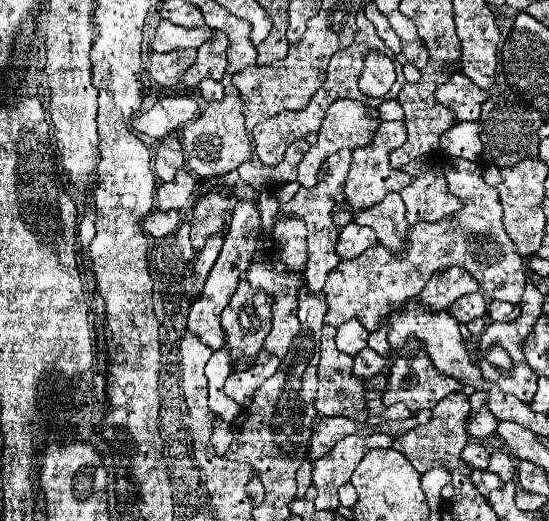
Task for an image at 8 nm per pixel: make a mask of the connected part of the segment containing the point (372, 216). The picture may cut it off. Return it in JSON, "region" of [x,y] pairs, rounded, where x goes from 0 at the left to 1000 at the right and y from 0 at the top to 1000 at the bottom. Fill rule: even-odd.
{"region":[[[709,370],[701,382],[679,397],[654,401],[654,409],[643,409],[643,428],[650,432],[668,432],[683,443],[689,464],[719,486],[730,482],[734,459],[738,459],[738,440],[745,428],[738,424],[738,393],[727,378],[727,370]]]}

